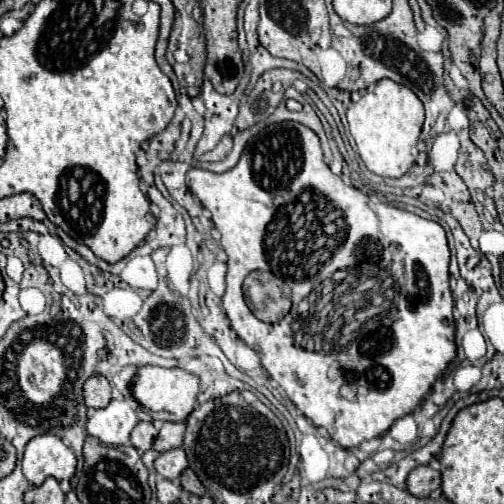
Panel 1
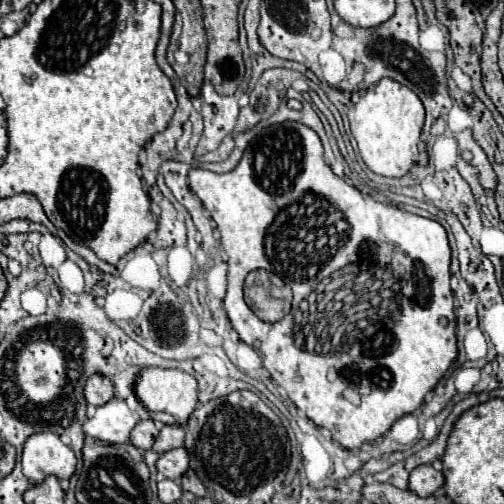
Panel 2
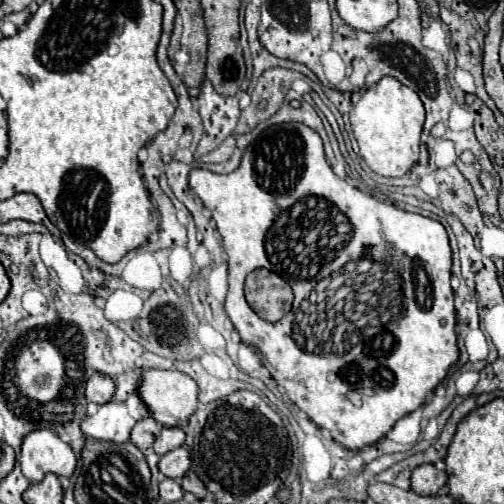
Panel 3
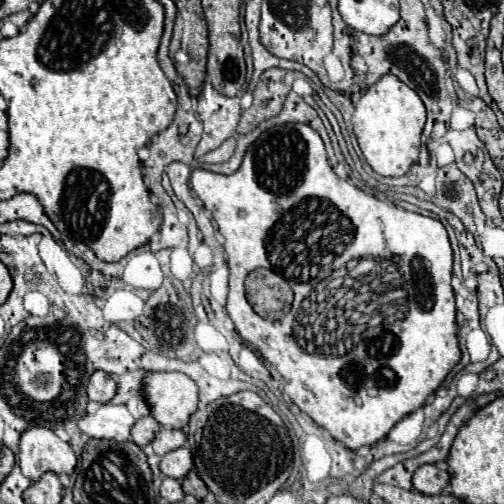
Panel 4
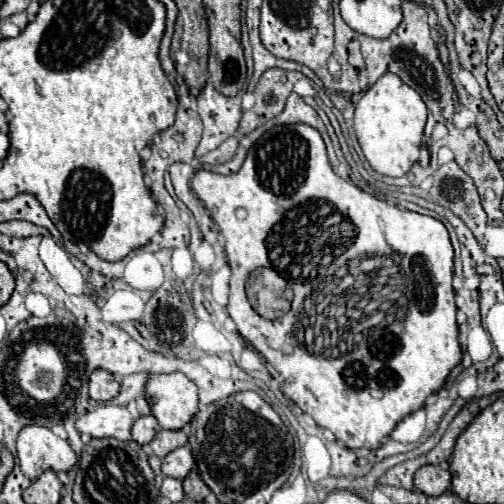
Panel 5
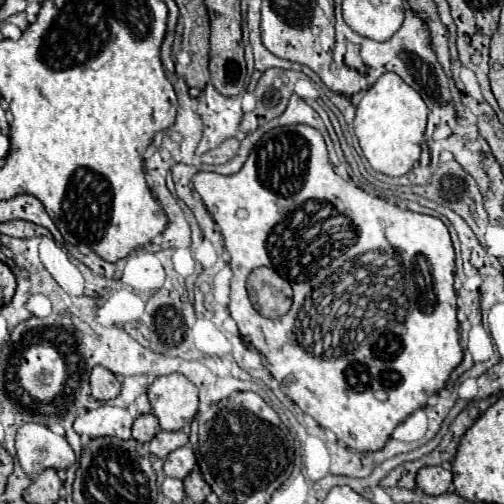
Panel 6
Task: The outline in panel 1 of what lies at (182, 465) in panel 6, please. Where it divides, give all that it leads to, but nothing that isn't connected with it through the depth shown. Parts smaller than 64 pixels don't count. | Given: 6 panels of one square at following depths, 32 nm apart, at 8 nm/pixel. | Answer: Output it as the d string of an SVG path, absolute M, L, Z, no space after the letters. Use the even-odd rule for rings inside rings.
M174 448L168 452L162 452L158 460L154 462L154 468L158 474L162 474L168 480L176 480L186 468L188 468L188 458L182 448Z

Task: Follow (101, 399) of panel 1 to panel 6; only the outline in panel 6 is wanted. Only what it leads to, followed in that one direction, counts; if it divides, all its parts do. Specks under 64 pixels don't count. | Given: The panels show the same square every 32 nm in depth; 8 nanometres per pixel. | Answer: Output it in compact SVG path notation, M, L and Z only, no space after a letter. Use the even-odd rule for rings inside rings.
M96 366L90 374L90 390L92 390L92 396L96 400L112 400L120 394L120 380L110 372L106 370L104 366Z

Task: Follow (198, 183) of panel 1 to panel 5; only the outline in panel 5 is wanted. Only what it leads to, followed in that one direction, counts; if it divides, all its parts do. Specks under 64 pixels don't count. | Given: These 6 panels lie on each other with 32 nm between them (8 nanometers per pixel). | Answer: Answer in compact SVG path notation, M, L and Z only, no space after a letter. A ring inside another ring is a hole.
M306 124L274 126L250 148L246 162L242 164L242 168L236 174L222 176L216 172L198 170L192 178L192 188L200 196L200 200L204 202L208 212L212 214L212 218L216 214L216 224L220 226L220 232L226 240L224 246L226 246L226 254L228 254L228 264L232 268L228 312L230 312L232 320L236 322L240 336L246 342L250 342L266 358L268 372L272 374L272 378L276 378L280 382L280 390L294 404L298 404L302 408L302 412L310 414L318 426L334 432L334 436L352 450L380 448L382 442L394 430L394 426L402 418L406 418L408 414L422 408L426 398L430 394L436 394L444 386L450 370L462 360L462 350L458 348L458 322L456 322L456 302L454 302L454 288L452 288L454 250L452 250L446 226L438 218L416 214L410 210L402 210L396 204L388 204L386 200L370 196L364 190L360 190L358 186L336 176L330 162L328 162L326 146L324 146L320 132L316 132L312 126L306 126ZM260 266L266 266L266 268L270 266L272 270L276 270L282 278L286 278L292 284L294 302L292 302L290 312L286 316L282 316L282 320L262 318L260 314L254 312L254 308L248 302L246 295L248 274Z

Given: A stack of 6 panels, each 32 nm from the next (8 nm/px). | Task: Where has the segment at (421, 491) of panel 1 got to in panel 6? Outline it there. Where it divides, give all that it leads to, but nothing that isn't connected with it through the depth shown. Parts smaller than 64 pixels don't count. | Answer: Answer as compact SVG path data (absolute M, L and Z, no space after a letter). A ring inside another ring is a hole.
M424 466L418 476L416 484L420 490L424 490L430 496L438 496L450 490L452 486L452 472L444 470L442 466Z

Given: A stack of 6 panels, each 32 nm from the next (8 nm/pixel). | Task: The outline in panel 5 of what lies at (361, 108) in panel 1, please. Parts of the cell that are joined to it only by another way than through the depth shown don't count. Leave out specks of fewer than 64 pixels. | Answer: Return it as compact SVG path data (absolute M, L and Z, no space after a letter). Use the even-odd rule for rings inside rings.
M386 72L370 86L356 104L354 132L368 164L384 176L404 176L420 156L422 134L426 126L426 104L420 94L404 84L396 74Z

